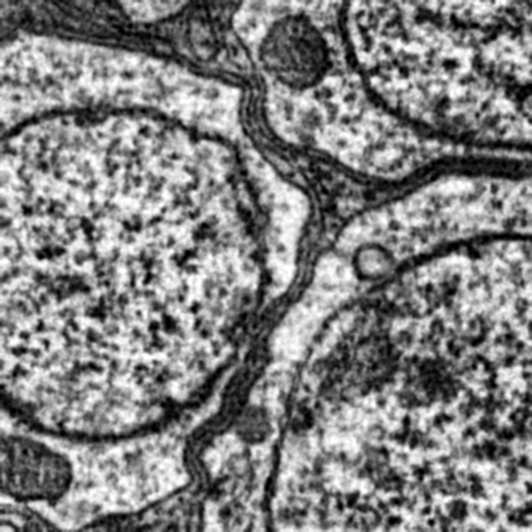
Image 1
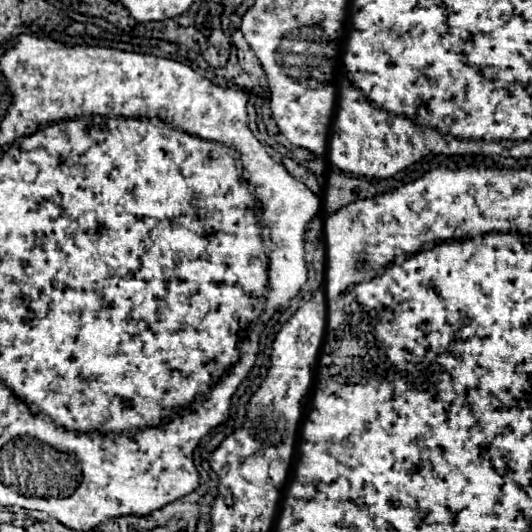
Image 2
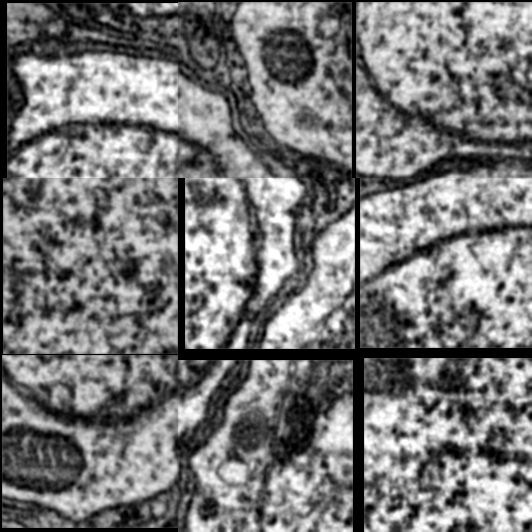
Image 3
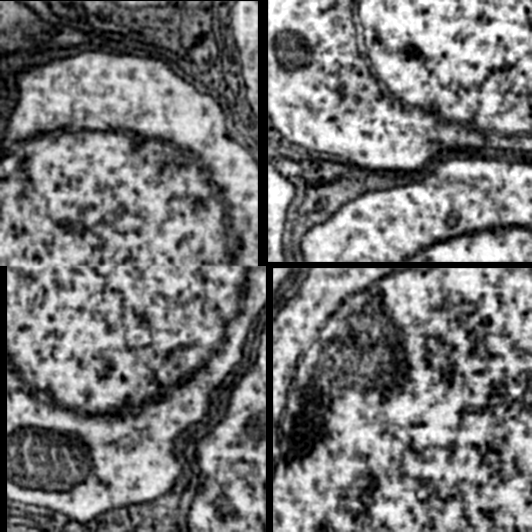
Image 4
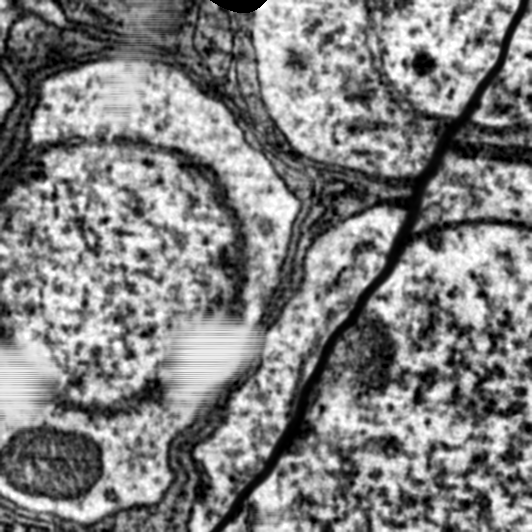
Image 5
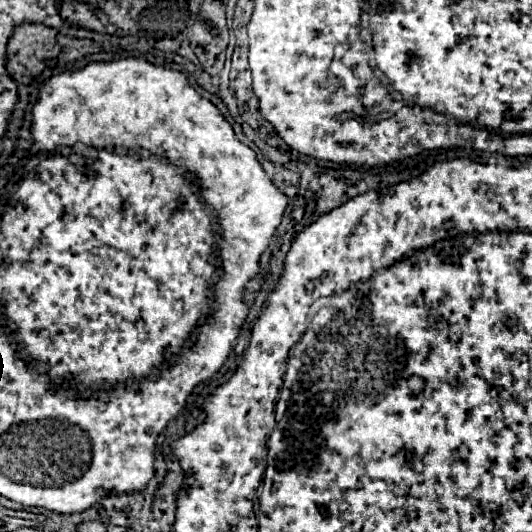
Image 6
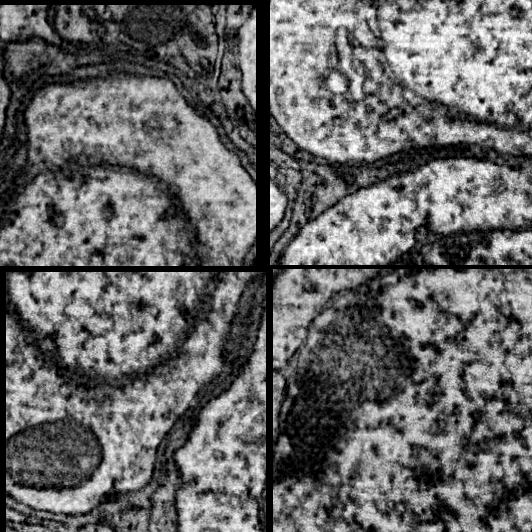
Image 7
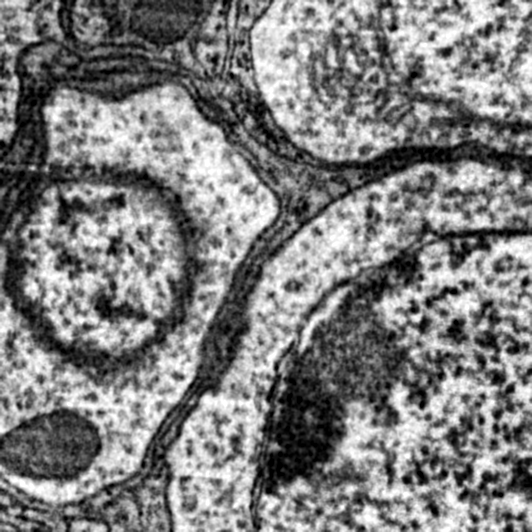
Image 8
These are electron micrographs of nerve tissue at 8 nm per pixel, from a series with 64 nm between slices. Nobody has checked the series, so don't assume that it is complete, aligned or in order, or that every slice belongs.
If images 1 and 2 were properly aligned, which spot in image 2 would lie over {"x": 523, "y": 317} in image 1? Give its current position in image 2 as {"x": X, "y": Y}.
{"x": 514, "y": 315}

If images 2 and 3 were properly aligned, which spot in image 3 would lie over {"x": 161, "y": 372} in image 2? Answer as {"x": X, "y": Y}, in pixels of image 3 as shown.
{"x": 152, "y": 366}

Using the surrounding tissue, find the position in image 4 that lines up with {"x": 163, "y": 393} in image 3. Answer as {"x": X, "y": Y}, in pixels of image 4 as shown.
{"x": 167, "y": 396}

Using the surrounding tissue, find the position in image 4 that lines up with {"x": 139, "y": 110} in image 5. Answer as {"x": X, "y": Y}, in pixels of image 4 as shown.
{"x": 126, "y": 107}

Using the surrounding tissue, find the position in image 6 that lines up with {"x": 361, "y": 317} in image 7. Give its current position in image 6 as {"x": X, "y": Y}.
{"x": 354, "y": 314}

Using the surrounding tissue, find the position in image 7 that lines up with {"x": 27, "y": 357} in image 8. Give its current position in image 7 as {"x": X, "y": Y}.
{"x": 32, "y": 363}

